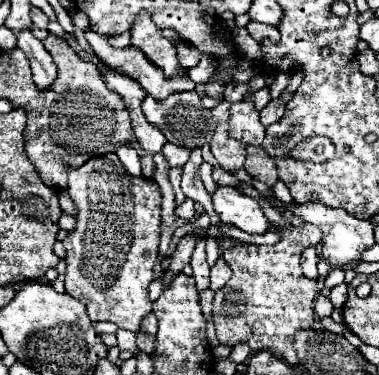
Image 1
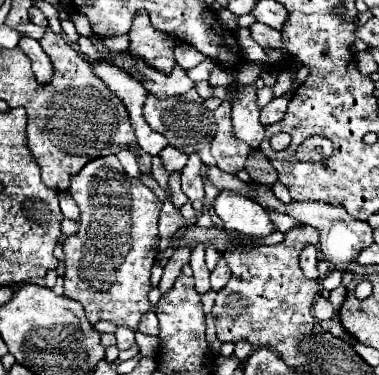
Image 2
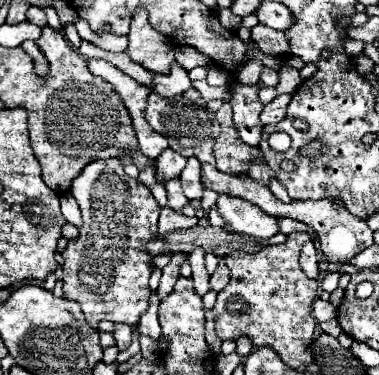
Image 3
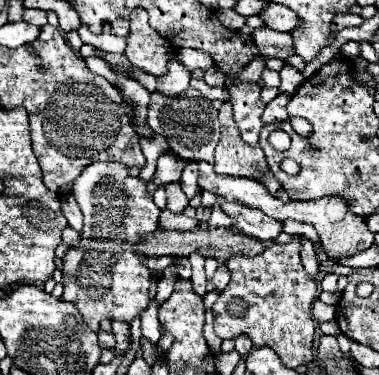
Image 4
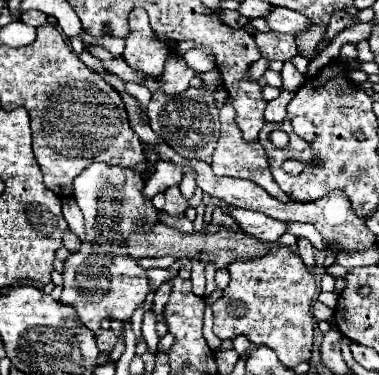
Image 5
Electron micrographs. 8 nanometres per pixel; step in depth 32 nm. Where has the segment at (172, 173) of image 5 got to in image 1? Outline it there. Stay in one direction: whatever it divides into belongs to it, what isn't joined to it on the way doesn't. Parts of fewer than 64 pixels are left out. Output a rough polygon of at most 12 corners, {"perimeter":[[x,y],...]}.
{"perimeter":[[170,142],[162,148],[168,168],[184,166],[190,152]]}

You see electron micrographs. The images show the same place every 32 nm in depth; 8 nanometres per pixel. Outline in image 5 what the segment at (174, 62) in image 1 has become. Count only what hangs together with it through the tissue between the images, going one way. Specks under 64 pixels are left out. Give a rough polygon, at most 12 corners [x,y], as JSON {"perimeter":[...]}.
{"perimeter":[[144,8],[128,18],[124,60],[162,76],[168,48],[156,40]]}

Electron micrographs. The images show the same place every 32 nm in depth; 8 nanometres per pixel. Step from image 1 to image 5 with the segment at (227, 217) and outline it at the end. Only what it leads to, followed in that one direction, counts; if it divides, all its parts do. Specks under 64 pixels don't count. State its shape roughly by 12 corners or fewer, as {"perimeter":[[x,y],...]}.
{"perimeter":[[230,208],[242,232],[278,242],[288,224],[262,212]]}

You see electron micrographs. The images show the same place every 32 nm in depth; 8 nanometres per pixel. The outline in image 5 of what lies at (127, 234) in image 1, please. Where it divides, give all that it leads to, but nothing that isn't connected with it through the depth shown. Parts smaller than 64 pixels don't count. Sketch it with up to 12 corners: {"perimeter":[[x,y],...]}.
{"perimeter":[[90,164],[74,180],[86,242],[60,302],[88,330],[132,318],[146,270],[126,254],[132,218],[160,214],[132,168]]}

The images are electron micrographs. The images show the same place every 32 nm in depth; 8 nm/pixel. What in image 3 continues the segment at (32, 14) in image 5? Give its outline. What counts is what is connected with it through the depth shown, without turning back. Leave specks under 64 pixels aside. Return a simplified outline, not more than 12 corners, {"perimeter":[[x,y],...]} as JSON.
{"perimeter":[[28,8],[26,20],[40,26],[46,26],[46,14],[42,8]]}

